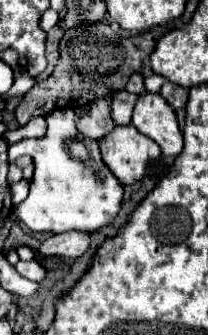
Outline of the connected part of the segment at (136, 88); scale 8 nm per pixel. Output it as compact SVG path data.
M136 72L130 80L128 80L128 84L126 84L126 90L128 92L134 92L134 94L144 94L144 76L140 74L140 72Z

